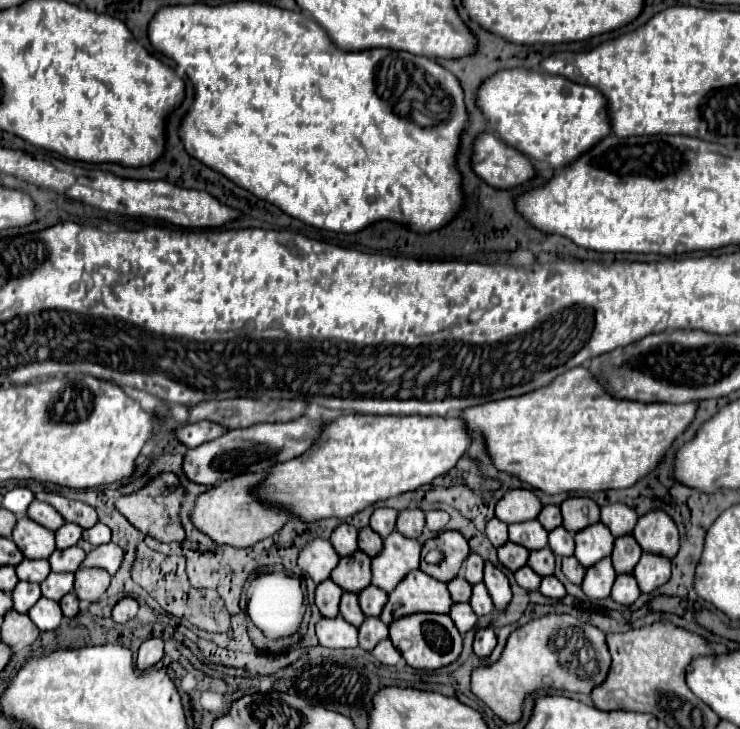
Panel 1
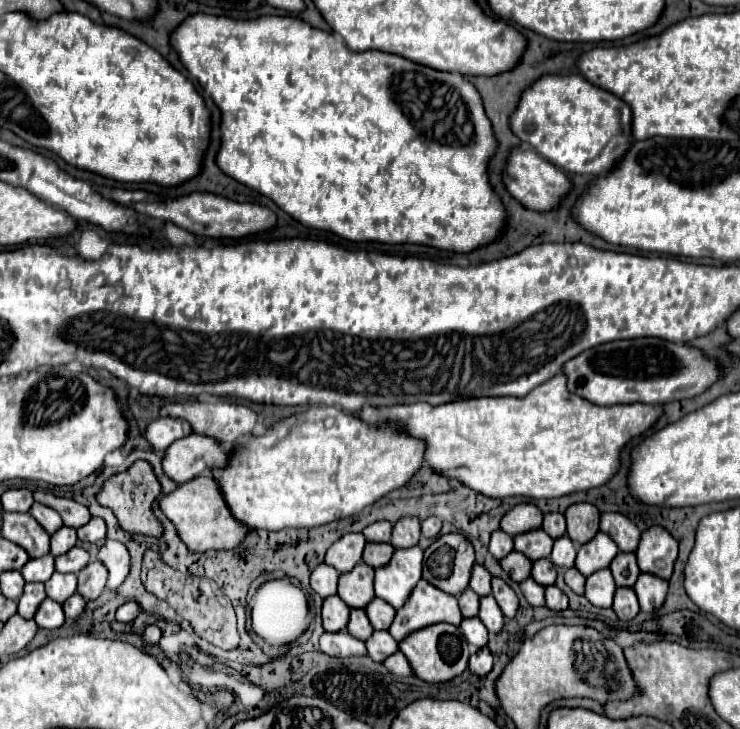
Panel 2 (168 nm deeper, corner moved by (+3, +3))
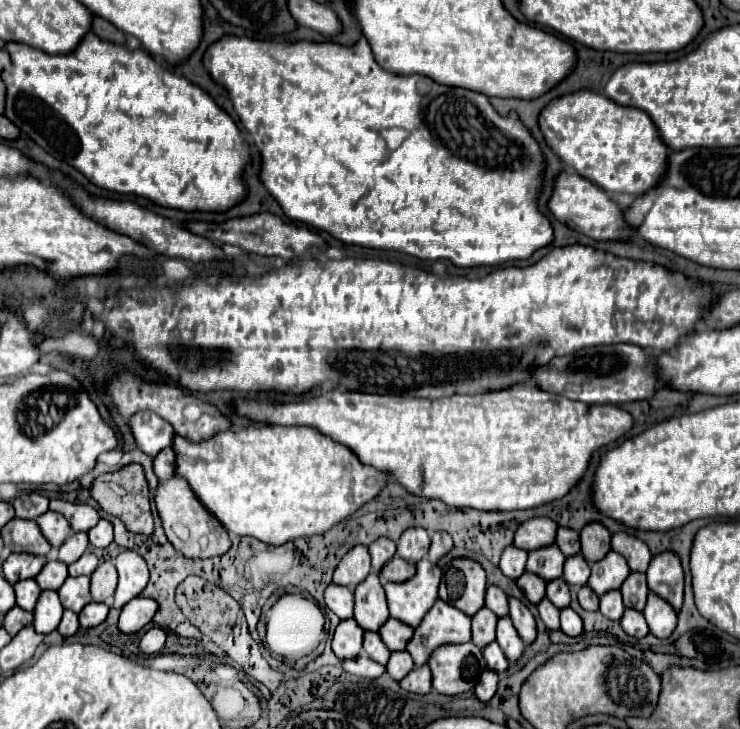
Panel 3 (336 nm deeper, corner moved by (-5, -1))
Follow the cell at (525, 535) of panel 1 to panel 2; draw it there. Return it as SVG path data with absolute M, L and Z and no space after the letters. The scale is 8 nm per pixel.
M543 529L525 531L521 535L515 535L513 543L515 543L515 549L521 551L523 555L527 555L531 561L541 559L541 557L549 557L551 547L553 547L553 539L549 535L545 535Z

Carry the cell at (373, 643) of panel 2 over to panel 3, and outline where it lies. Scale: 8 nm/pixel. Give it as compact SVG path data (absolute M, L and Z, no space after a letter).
M399 651L399 653L391 653L391 659L387 663L387 673L393 679L401 681L413 667L415 667L415 663L413 663L411 655L407 651Z

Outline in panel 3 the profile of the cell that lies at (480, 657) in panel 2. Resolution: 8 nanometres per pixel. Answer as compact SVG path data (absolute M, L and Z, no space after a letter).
M483 671L477 687L475 687L475 697L483 703L487 703L497 691L497 675L495 671Z

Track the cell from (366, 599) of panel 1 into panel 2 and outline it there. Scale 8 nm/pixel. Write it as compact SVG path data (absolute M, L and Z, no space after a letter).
M373 597L369 607L365 607L365 613L367 613L373 629L389 629L389 623L395 617L395 609L389 607L389 603L385 603L383 599L377 599L377 597Z

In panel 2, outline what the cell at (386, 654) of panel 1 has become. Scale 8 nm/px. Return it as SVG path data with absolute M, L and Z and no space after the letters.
M395 651L393 655L389 655L389 657L383 661L383 665L385 665L391 673L395 673L395 675L411 675L411 673L413 673L411 667L409 667L409 661L405 659L405 655L401 655L401 651Z

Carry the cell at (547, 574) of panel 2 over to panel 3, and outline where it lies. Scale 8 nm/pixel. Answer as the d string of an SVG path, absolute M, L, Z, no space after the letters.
M555 579L555 581L549 581L547 583L547 597L549 601L557 607L557 609L565 609L569 607L571 603L571 597L569 597L569 587L563 579Z

